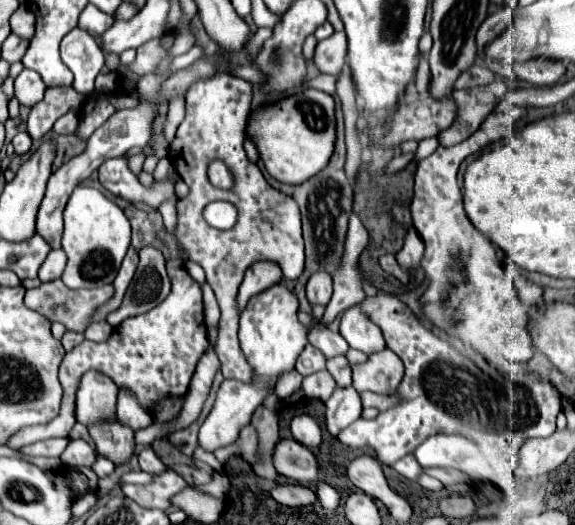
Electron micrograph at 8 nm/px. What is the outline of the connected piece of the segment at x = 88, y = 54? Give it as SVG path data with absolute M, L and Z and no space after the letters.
M73 28L61 42L61 58L75 74L73 88L81 94L95 90L95 76L103 70L103 52L99 44L81 28Z

